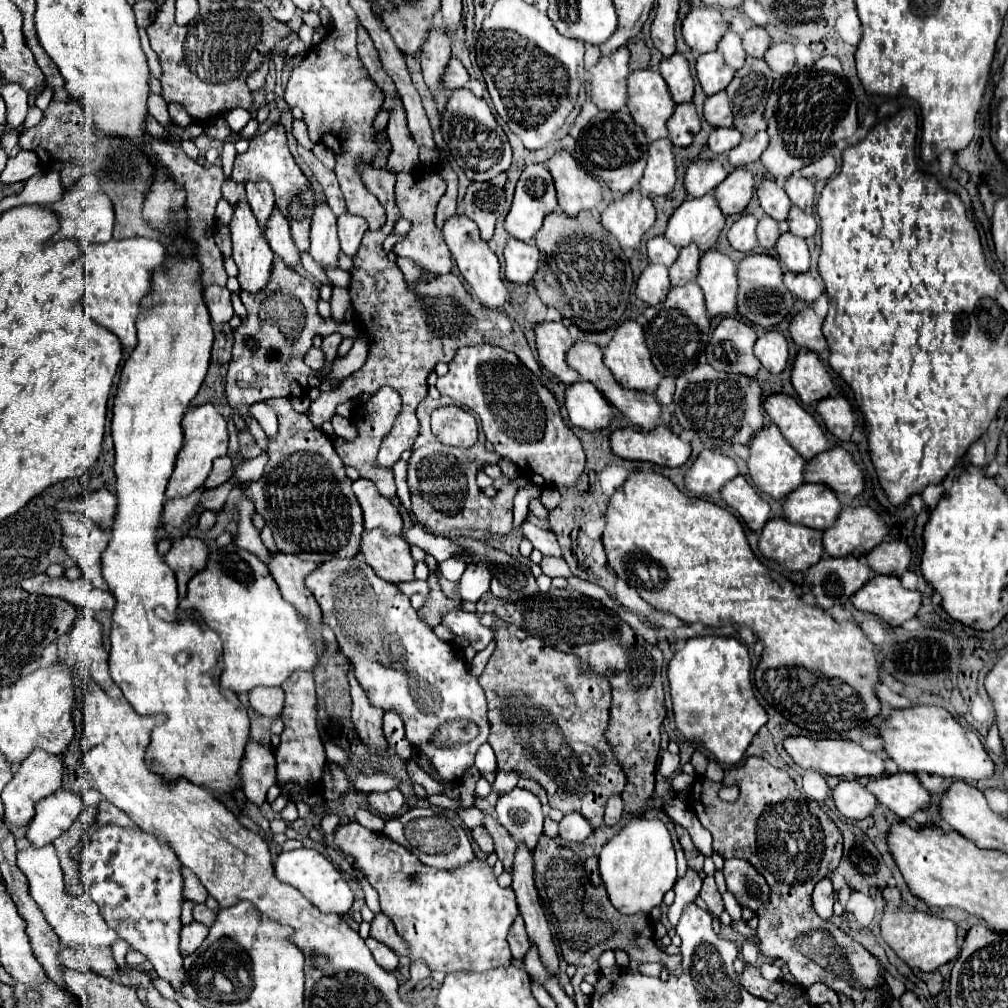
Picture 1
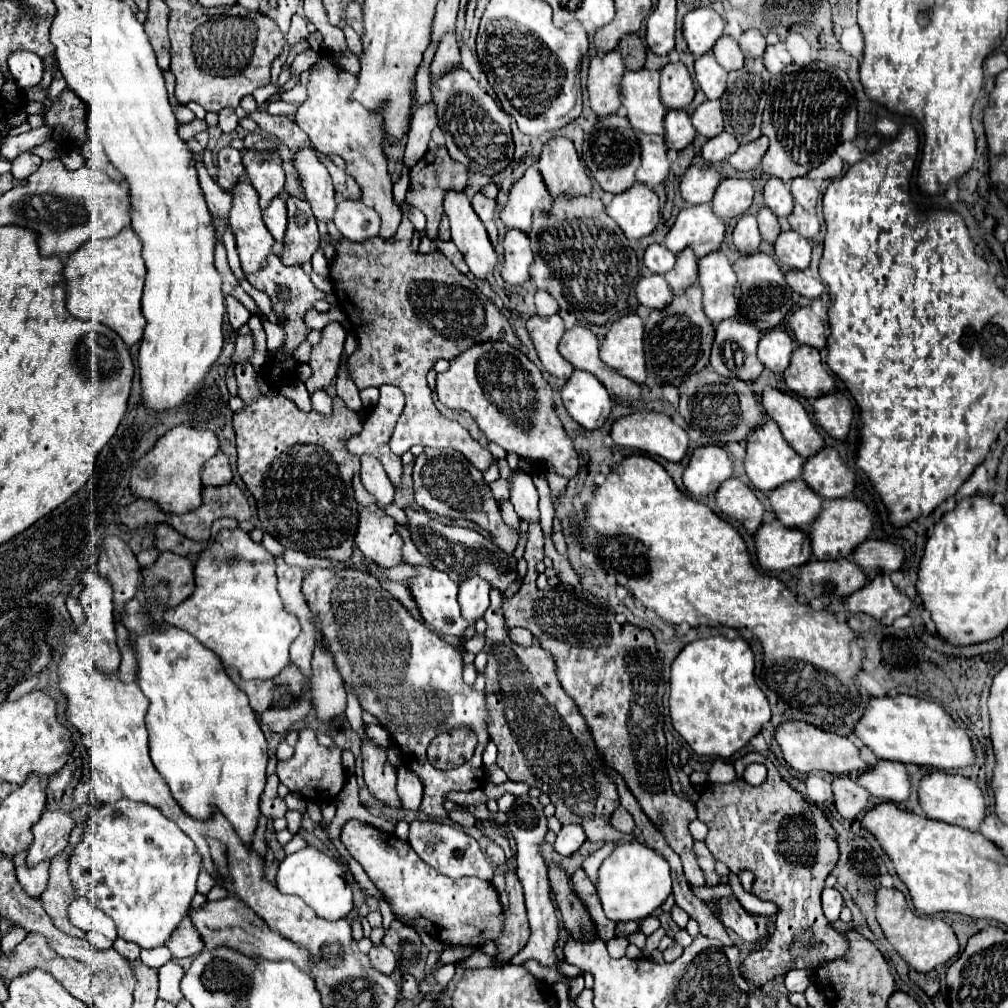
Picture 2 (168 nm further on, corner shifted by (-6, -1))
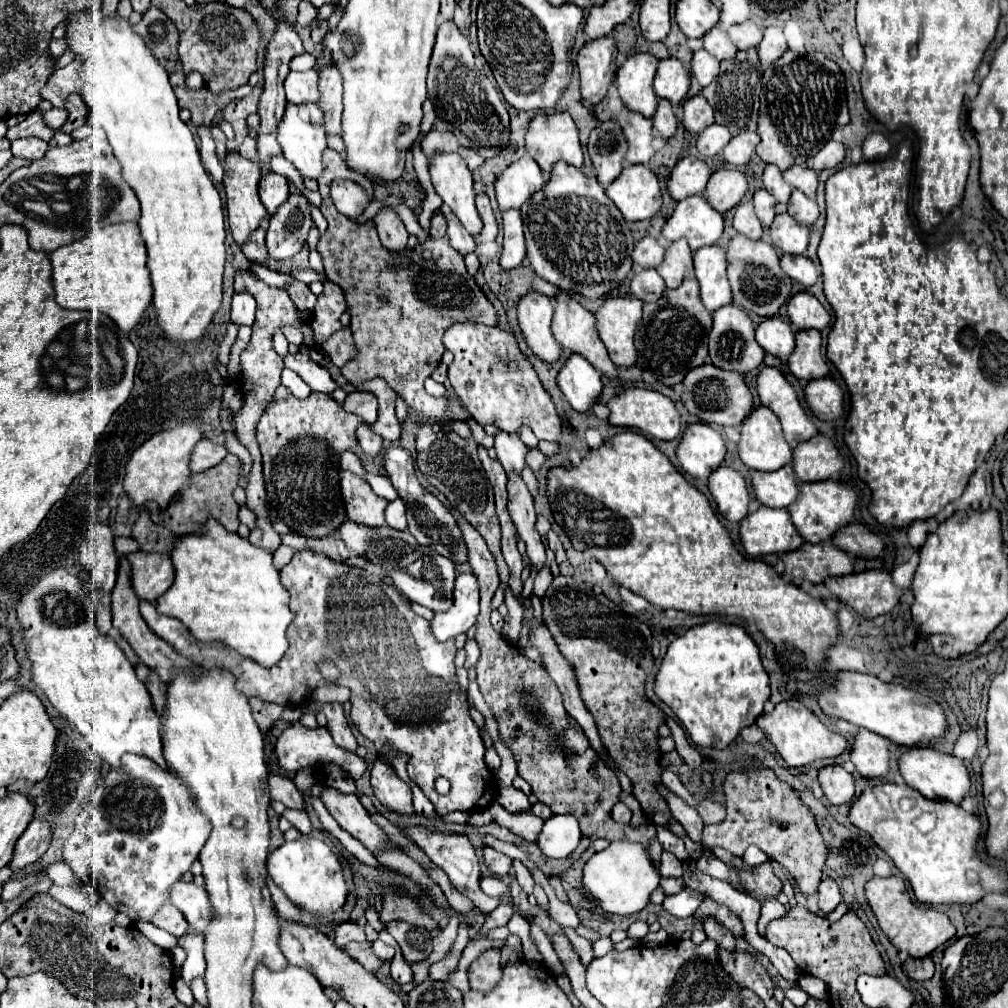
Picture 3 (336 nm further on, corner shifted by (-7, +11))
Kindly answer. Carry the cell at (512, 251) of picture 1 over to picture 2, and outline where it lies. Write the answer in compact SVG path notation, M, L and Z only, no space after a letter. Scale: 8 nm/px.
M510 228L504 238L504 262L502 262L502 278L506 284L524 284L530 280L530 264L534 262L534 254L530 250L530 238L522 230Z

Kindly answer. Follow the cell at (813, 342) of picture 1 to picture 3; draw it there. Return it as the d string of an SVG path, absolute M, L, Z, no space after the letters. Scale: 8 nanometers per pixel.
M799 292L789 300L787 316L797 330L823 330L831 322L831 314L809 292Z

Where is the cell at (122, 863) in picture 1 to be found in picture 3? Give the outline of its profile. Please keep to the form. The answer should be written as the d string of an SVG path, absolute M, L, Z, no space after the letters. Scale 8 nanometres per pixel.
M125 754L121 762L123 770L111 770L77 816L75 830L63 846L63 860L79 880L95 884L107 904L111 898L117 912L123 912L133 922L149 922L169 902L173 884L179 882L199 858L199 850L205 846L211 828L207 826L207 818L195 810L191 796L183 790L183 782L179 782L173 772L165 772L149 758L135 754Z

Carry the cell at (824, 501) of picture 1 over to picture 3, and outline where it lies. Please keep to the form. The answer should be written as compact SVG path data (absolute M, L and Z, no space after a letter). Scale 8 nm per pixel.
M783 466L775 472L751 472L753 490L761 504L771 508L789 508L799 496L797 476L793 466Z

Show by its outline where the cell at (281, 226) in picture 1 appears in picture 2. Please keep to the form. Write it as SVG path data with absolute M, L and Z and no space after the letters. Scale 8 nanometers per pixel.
M278 194L278 198L274 198L274 202L270 202L270 206L266 206L266 210L262 210L262 218L266 222L266 228L270 230L270 234L282 242L284 232L286 232L286 194Z

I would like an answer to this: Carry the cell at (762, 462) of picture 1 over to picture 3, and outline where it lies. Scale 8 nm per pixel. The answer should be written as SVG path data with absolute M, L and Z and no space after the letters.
M765 406L755 408L743 422L739 458L759 472L773 472L793 462L793 448L781 432L781 422Z

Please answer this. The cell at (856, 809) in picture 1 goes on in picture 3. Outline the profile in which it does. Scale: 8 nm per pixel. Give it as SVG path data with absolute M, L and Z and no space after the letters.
M825 766L819 770L821 788L831 804L849 804L855 796L855 780L843 766Z

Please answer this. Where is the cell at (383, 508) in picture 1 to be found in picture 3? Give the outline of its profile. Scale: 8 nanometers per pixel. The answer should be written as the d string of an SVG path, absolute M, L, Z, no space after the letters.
M363 424L363 426L359 428L357 440L359 440L359 446L363 448L363 452L365 452L367 456L371 456L371 458L377 458L377 456L381 454L381 450L383 450L383 440L381 440L377 434L373 434L367 424Z

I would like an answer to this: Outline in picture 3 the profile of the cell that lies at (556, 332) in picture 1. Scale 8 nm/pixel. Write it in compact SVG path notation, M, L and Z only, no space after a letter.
M539 292L525 294L517 306L519 326L523 330L529 348L533 350L535 356L539 356L549 364L557 362L561 356L561 348L551 334L553 314L555 314L553 300Z

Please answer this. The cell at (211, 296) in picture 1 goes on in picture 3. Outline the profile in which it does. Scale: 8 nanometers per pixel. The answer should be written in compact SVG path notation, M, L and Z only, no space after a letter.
M235 292L231 302L231 322L233 324L247 324L251 326L255 322L255 298L251 294Z

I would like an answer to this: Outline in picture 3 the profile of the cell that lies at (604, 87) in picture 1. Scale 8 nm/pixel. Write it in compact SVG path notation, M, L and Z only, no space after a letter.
M611 36L587 42L577 54L583 100L597 104L607 96L617 72L617 46Z

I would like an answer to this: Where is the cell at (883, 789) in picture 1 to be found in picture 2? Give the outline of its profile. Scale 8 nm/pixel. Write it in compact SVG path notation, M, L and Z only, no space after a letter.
M878 760L878 764L862 772L856 782L872 796L894 804L904 804L910 796L910 780L902 762Z

